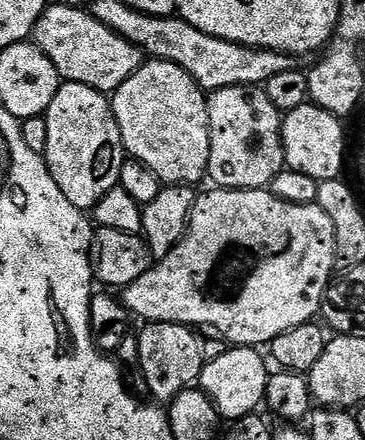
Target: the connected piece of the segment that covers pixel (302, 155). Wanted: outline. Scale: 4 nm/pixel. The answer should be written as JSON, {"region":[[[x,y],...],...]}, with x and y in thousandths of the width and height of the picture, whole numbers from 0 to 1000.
{"region":[[[849,232],[814,241],[814,250],[792,250],[773,266],[764,311],[775,318],[775,359],[784,380],[814,386],[825,395],[847,395],[860,409],[926,409],[942,398],[940,361],[951,355],[951,300],[940,293],[942,275],[926,264],[901,259],[901,250],[874,245]]]}

